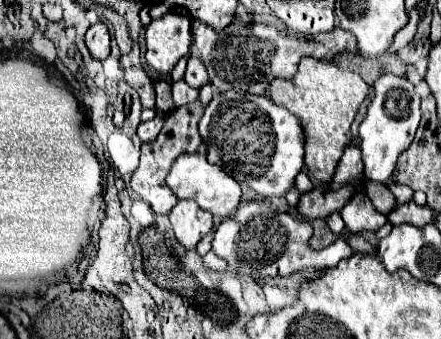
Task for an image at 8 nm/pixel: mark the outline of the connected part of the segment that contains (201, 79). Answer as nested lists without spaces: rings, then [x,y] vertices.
[[[192,54],[192,56],[188,58],[188,66],[186,66],[184,80],[186,80],[186,84],[192,86],[192,88],[202,88],[202,86],[208,82],[206,68],[204,68],[202,60],[198,58],[198,54]]]

